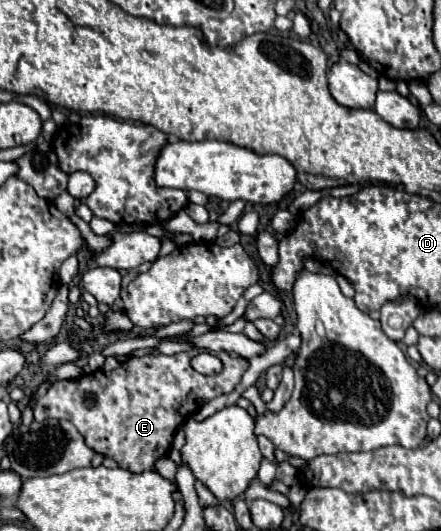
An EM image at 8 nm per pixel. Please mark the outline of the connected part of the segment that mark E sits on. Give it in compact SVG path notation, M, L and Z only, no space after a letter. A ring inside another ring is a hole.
M189 350L173 356L129 356L111 372L97 370L75 380L55 382L35 404L35 422L49 418L69 420L93 452L113 458L119 468L135 474L155 470L155 462L169 454L175 432L191 418L191 414L215 396L233 392L249 366L245 358L233 358L227 352L215 352L215 356L221 358L223 370L213 378L191 368L193 350ZM85 394L95 396L91 406L85 404Z

